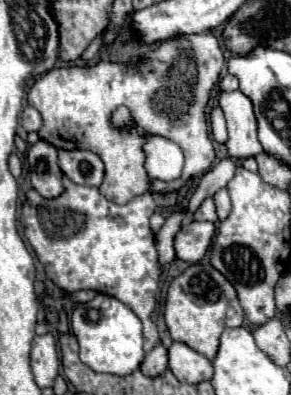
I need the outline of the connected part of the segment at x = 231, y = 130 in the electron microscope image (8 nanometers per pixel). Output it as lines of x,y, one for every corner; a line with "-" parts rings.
240,90
220,92
220,108
228,122
226,150
232,160
250,158
262,152
258,140
258,122
252,110
252,100

